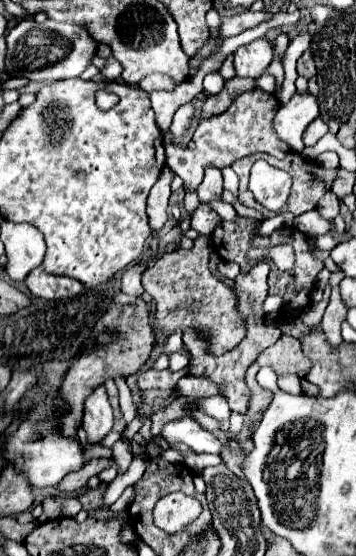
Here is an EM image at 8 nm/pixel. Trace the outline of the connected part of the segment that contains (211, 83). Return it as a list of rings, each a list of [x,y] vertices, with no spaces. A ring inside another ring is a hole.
[[[215,72],[215,74],[207,74],[205,80],[203,80],[203,86],[205,86],[205,90],[209,90],[211,94],[219,94],[219,92],[223,90],[223,86],[225,86],[225,80],[221,78],[219,72]]]

